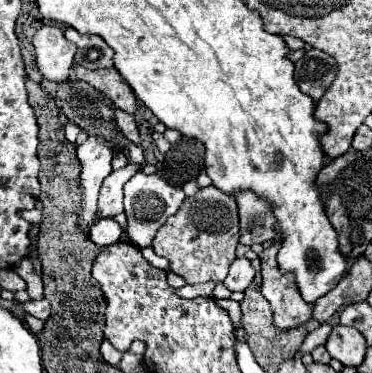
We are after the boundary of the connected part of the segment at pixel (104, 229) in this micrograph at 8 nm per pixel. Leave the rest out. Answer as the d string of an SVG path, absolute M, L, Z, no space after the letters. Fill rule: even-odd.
M103 218L95 224L95 228L89 232L89 238L99 244L99 246L109 246L119 242L129 243L127 235L123 233L123 228L113 220L113 218Z

